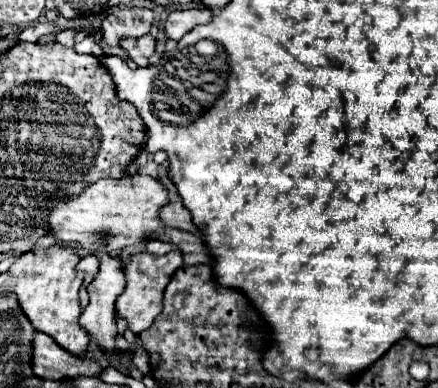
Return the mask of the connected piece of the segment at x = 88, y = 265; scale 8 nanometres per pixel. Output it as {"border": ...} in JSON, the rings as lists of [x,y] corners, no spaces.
{"border":[[[86,256],[86,258],[82,258],[82,260],[78,262],[78,270],[80,270],[80,272],[84,270],[84,282],[90,284],[90,282],[96,278],[96,274],[98,274],[98,258],[96,258],[96,256]]]}

